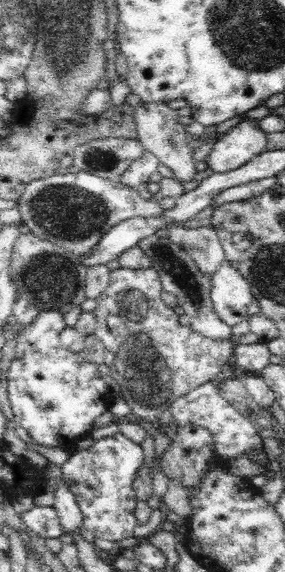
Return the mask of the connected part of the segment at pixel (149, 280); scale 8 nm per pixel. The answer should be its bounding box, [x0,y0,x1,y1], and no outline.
[93,267,236,425]

